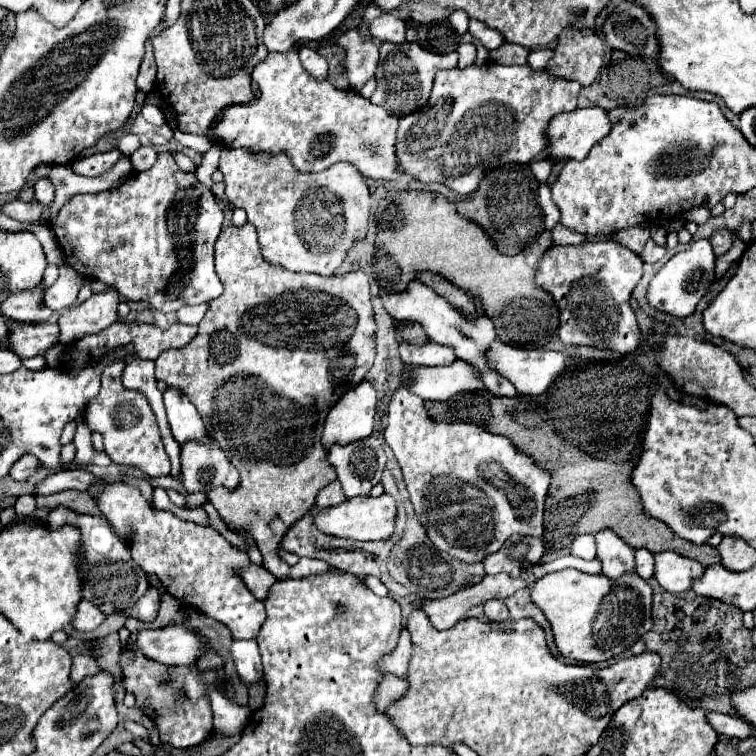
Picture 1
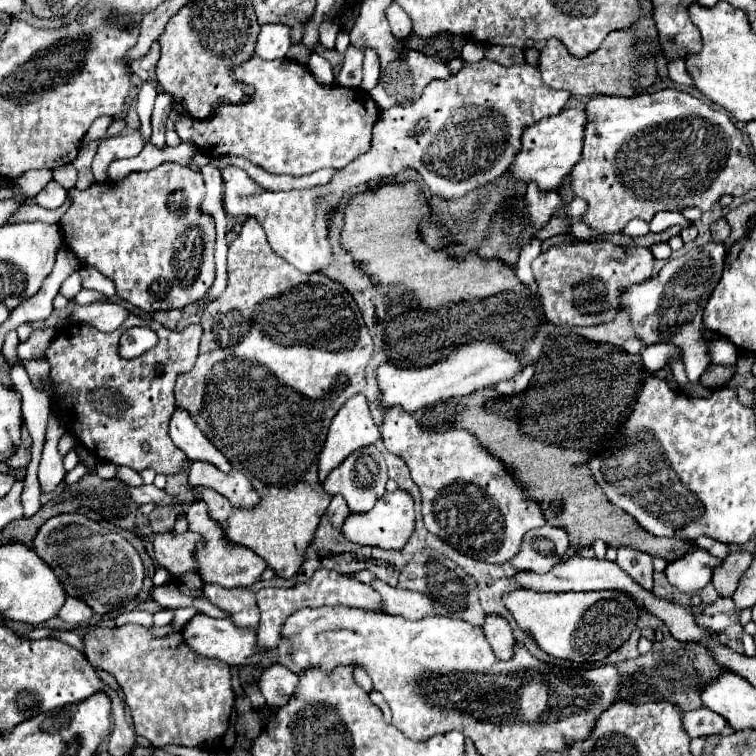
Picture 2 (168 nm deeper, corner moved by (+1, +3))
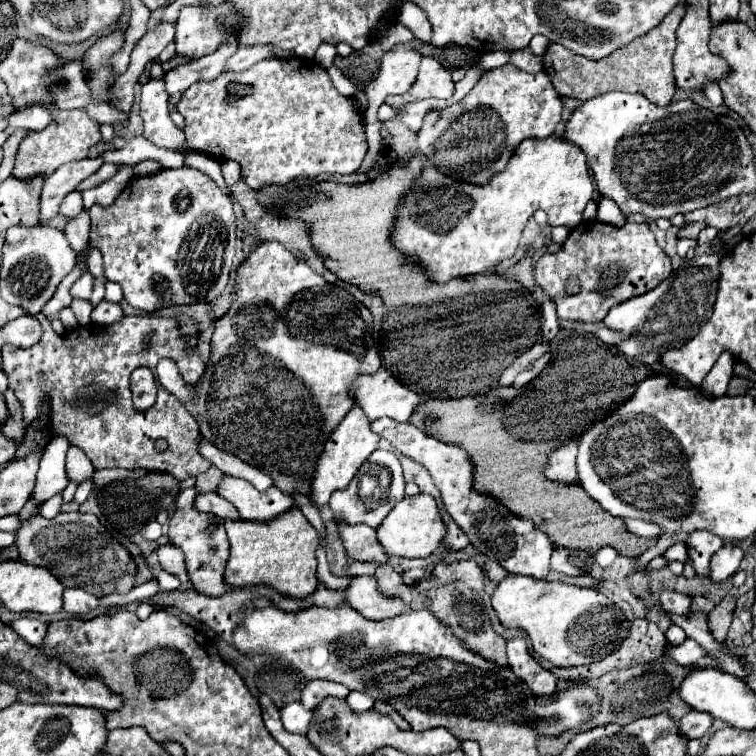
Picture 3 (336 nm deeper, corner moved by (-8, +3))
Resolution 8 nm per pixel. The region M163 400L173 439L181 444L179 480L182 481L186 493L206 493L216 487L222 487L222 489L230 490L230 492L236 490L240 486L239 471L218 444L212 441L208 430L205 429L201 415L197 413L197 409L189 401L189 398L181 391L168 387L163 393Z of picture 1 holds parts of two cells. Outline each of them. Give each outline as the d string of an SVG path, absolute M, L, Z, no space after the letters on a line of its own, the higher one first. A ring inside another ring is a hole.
M168 387L163 393L163 400L173 439L181 445L187 442L197 442L202 445L212 443L201 415L197 413L197 409L185 394Z
M215 441L209 445L187 442L181 445L179 480L186 493L209 492L216 487L236 490L240 474Z

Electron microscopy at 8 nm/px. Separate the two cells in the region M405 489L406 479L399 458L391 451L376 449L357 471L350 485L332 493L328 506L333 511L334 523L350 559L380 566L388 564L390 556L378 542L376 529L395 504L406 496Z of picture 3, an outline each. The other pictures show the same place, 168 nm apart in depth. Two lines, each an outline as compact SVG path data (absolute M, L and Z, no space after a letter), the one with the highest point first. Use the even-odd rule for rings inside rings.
M376 449L360 467L360 471L357 471L350 485L332 493L328 506L333 511L336 525L364 523L372 529L377 529L395 504L406 496L405 489L406 479L399 458L391 451Z
M338 523L337 526L341 542L350 559L365 561L365 563L378 563L380 566L388 564L390 556L378 542L376 529L372 529L364 523L355 525Z

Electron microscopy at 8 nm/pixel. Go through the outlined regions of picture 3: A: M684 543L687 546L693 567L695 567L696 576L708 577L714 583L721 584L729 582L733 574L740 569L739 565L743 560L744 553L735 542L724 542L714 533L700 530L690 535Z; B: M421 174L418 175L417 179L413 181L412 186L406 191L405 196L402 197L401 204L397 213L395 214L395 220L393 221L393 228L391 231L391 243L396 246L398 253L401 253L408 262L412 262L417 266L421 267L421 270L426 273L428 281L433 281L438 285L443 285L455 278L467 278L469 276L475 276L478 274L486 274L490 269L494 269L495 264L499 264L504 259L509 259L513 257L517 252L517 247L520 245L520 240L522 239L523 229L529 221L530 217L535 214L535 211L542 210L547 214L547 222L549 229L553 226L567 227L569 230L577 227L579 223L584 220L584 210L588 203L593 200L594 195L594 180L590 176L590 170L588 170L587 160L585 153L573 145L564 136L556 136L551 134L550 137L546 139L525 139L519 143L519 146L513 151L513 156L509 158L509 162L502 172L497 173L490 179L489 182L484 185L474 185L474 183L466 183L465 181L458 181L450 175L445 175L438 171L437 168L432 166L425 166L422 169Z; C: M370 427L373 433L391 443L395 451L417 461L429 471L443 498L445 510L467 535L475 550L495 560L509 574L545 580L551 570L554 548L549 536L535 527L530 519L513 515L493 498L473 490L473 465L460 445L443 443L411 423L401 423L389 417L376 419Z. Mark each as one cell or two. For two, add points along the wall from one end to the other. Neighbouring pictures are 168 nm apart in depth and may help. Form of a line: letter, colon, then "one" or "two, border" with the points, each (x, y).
A: two, border (724, 542), (709, 560), (710, 577)
B: one
C: one

